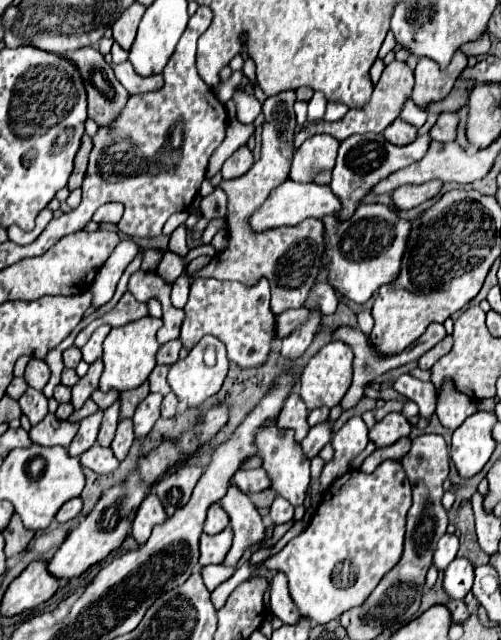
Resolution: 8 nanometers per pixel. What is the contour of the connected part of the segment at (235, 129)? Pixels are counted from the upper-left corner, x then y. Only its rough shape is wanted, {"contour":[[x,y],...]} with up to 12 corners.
{"contour":[[230,121],[224,143],[210,159],[210,175],[220,171],[240,145],[248,141],[254,125]]}

